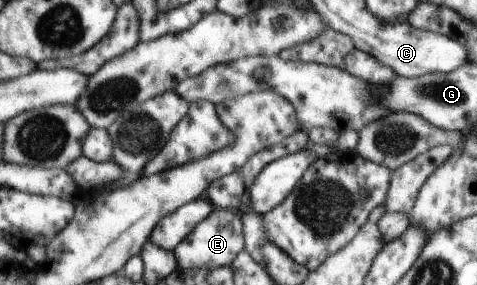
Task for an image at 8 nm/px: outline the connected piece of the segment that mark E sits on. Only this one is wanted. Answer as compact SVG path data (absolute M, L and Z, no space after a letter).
M216 207L173 249L173 252L182 269L212 269L230 266L244 249L245 236L241 213L236 214L232 210Z

